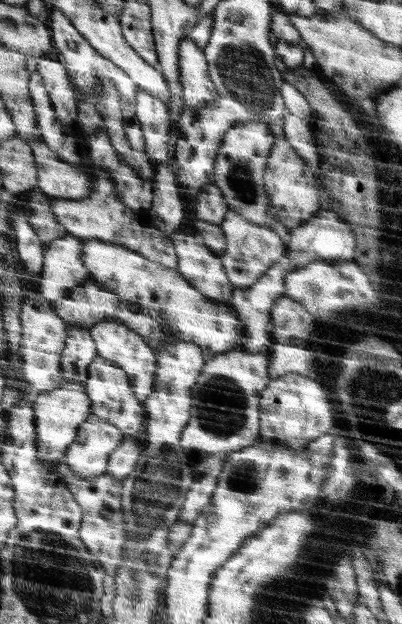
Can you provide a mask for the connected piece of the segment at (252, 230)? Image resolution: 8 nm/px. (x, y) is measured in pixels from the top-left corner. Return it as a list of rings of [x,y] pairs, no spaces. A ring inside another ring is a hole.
[[[228,210],[224,221],[219,223],[225,237],[225,248],[219,256],[222,258],[227,277],[234,287],[254,285],[268,269],[284,256],[283,240],[273,229],[256,222],[248,221],[242,214]]]

